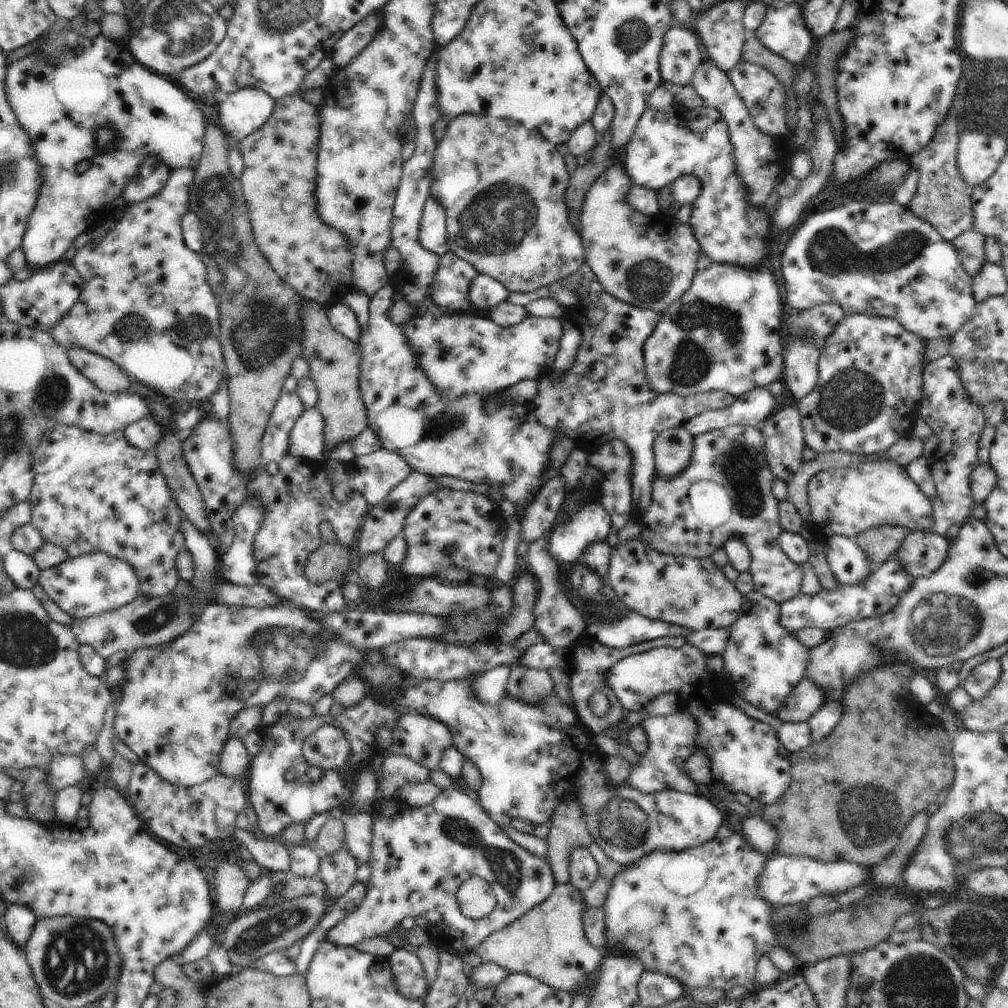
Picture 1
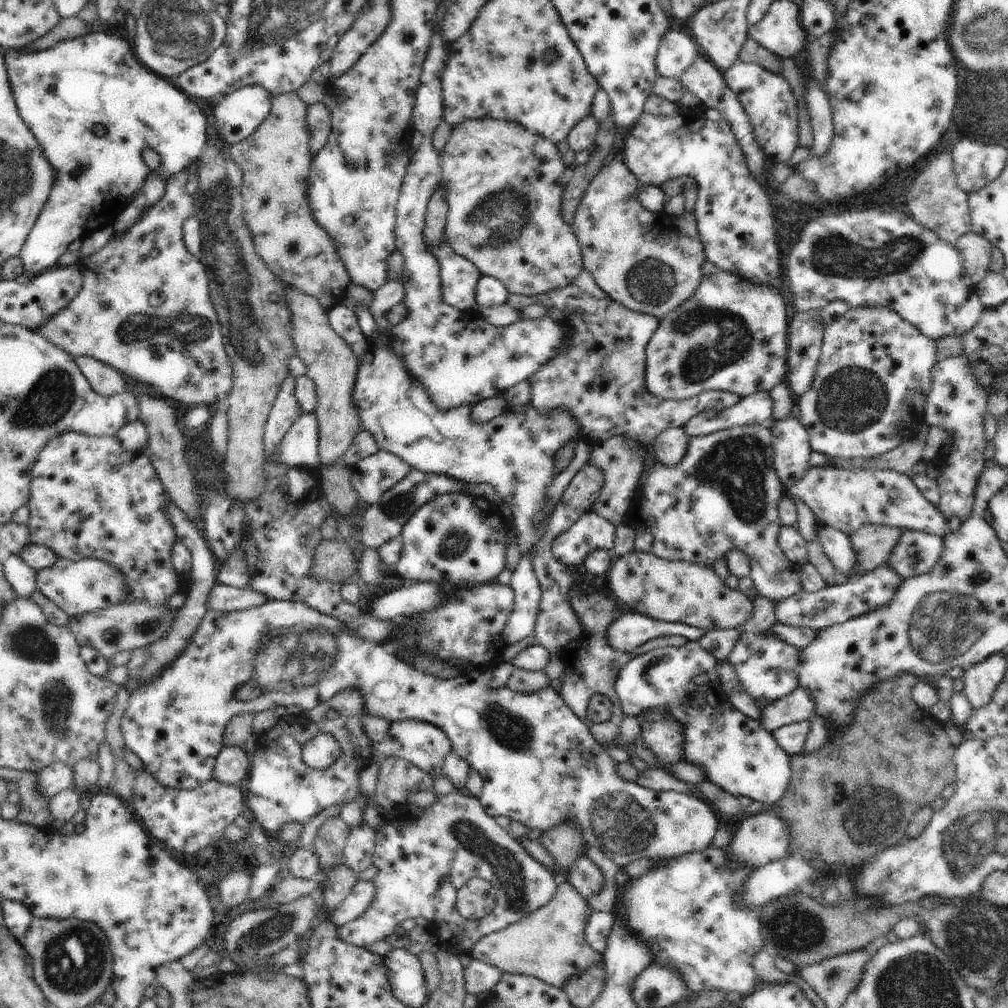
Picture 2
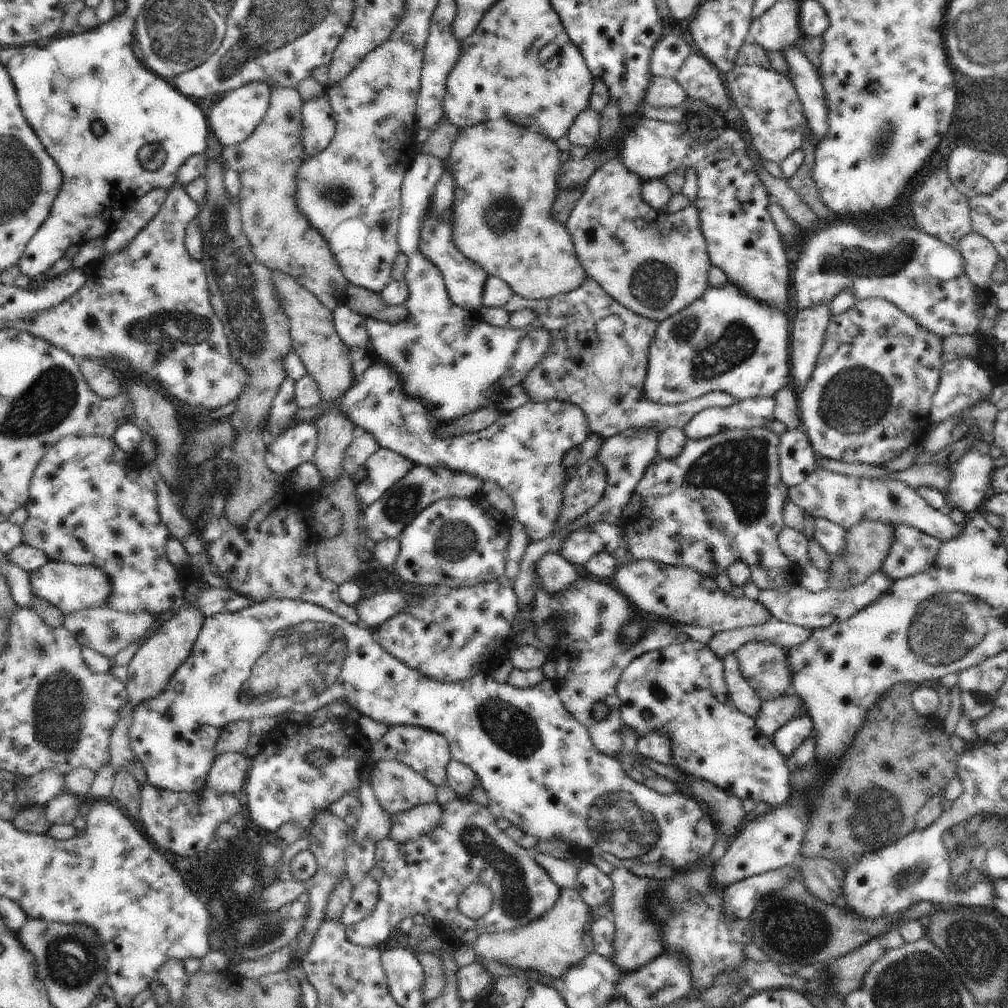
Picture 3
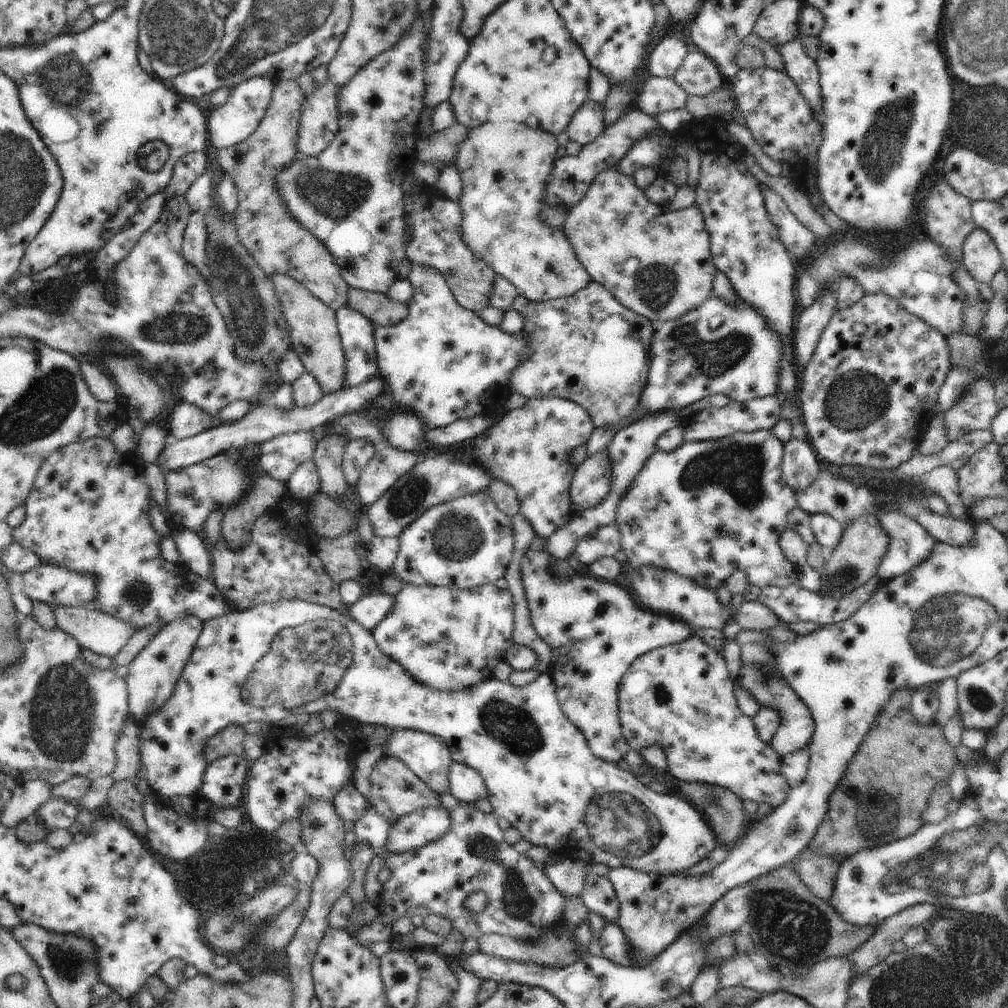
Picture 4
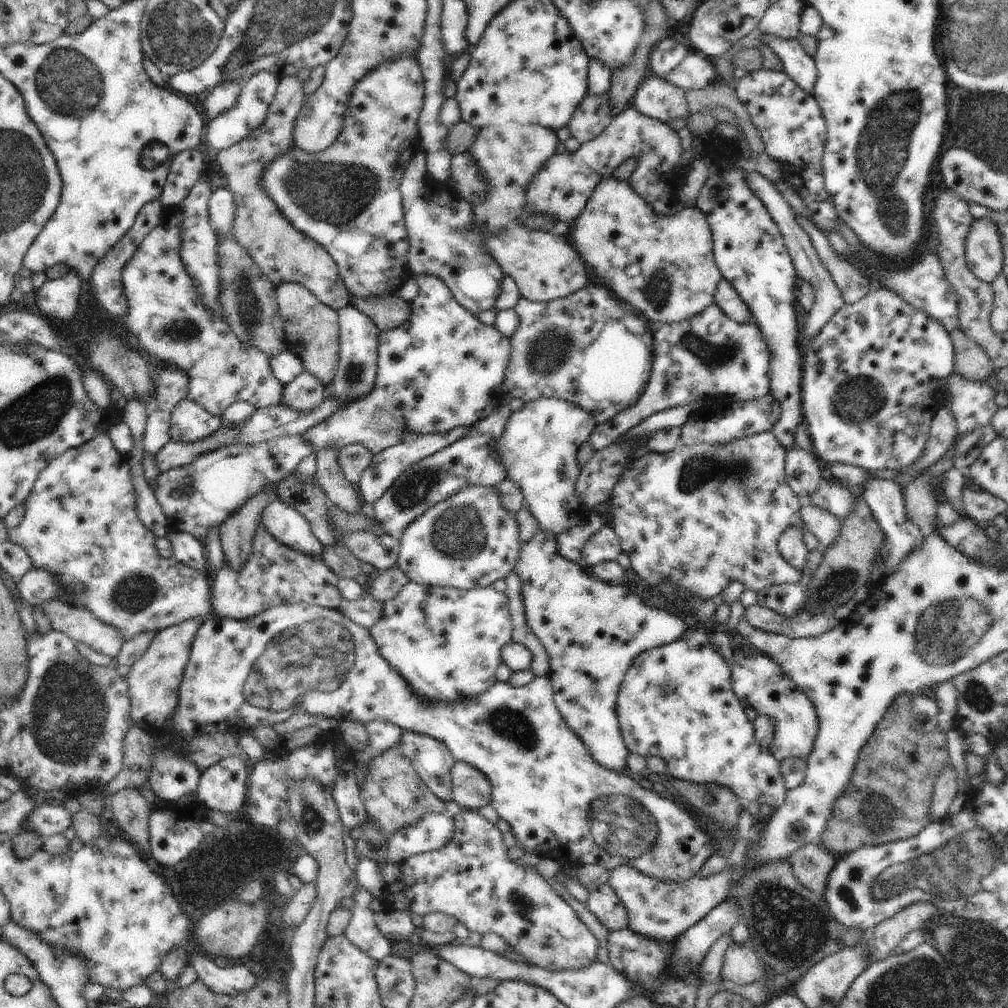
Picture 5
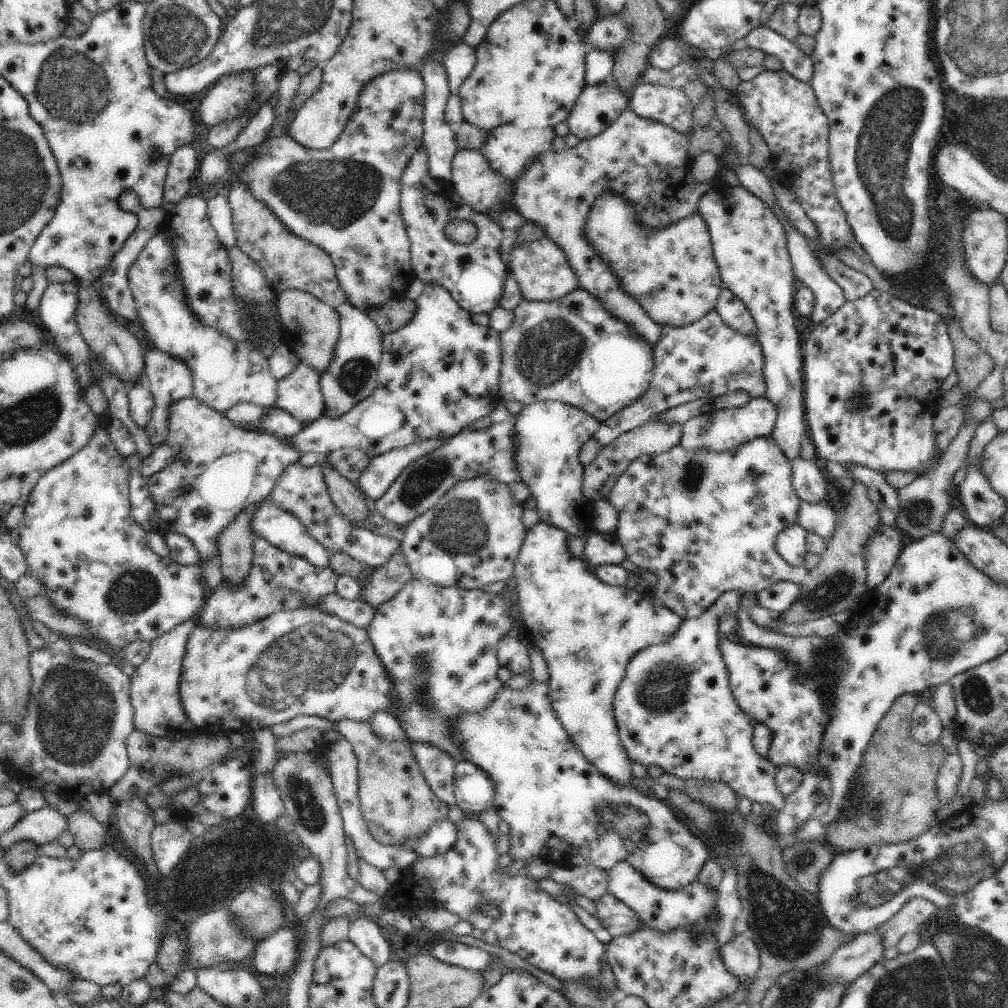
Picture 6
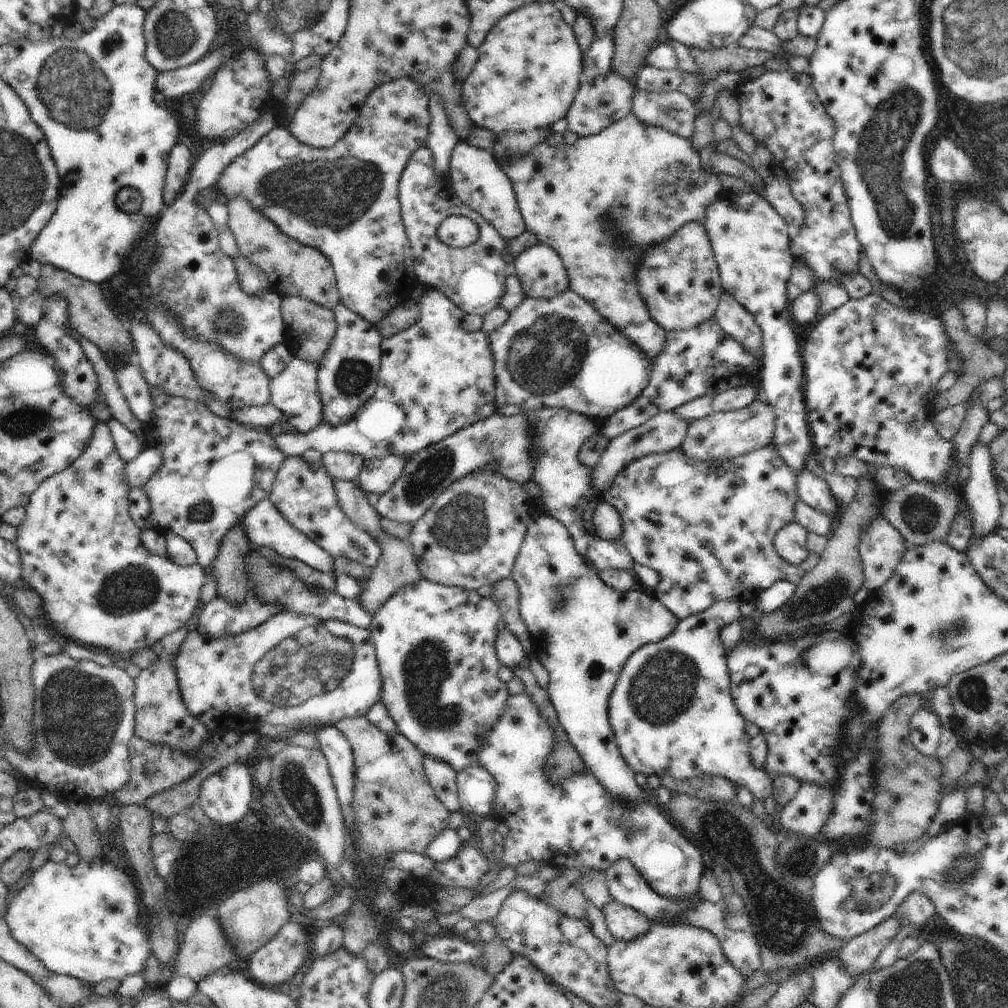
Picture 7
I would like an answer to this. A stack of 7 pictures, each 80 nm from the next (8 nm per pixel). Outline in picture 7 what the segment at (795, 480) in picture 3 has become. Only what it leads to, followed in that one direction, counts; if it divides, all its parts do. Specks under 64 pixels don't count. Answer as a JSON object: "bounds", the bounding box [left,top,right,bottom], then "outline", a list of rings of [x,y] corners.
{"bounds":[797,468,839,518],"outline":[[[807,468],[804,469],[797,476],[797,491],[800,499],[822,514],[833,518],[838,512],[839,501],[823,476],[816,476]]]}

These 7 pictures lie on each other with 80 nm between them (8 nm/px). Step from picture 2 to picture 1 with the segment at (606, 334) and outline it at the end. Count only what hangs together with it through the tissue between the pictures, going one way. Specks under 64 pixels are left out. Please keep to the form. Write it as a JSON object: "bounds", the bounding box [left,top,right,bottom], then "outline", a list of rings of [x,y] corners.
{"bounds":[507,262,736,516],"outline":[[[584,262],[577,272],[570,274],[564,280],[555,281],[550,286],[540,288],[535,292],[510,293],[507,301],[525,308],[533,301],[542,298],[552,298],[558,304],[562,304],[565,316],[578,326],[582,334],[582,344],[580,344],[576,362],[570,368],[570,372],[566,372],[566,376],[552,380],[550,375],[543,375],[538,379],[538,396],[534,398],[534,408],[532,409],[535,418],[544,427],[560,431],[574,440],[575,447],[588,454],[596,452],[601,445],[610,442],[610,440],[622,440],[630,450],[630,456],[632,456],[632,468],[630,468],[631,500],[634,509],[632,514],[633,516],[636,516],[637,512],[642,515],[646,514],[646,510],[652,502],[652,484],[655,478],[654,470],[656,470],[653,443],[656,436],[664,430],[685,426],[702,412],[727,408],[734,403],[736,397],[722,391],[707,391],[687,396],[673,394],[672,392],[656,392],[650,385],[648,376],[646,376],[643,351],[646,340],[654,333],[654,328],[660,322],[663,313],[627,304],[612,296],[610,292],[606,292],[602,284],[596,279],[596,274],[592,272],[588,262]]]}

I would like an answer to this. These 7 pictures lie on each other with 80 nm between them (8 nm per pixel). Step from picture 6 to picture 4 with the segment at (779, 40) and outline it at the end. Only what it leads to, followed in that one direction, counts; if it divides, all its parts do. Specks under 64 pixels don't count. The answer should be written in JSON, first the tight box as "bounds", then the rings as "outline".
{"bounds":[776,37,822,122],"outline":[[[801,37],[793,38],[790,42],[777,46],[776,50],[783,58],[785,73],[796,83],[798,90],[810,103],[815,112],[815,119],[822,122],[819,68],[815,59],[804,51]]]}

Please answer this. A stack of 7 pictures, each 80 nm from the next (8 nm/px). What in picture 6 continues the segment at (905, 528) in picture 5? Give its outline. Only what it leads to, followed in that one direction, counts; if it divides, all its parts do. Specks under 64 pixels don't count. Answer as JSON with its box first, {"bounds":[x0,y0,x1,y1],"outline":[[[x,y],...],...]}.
{"bounds":[844,463,899,527],"outline":[[[856,463],[844,465],[855,482],[862,482],[868,487],[868,496],[878,507],[880,523],[896,527],[895,520],[899,513],[897,490],[886,481],[885,474]]]}

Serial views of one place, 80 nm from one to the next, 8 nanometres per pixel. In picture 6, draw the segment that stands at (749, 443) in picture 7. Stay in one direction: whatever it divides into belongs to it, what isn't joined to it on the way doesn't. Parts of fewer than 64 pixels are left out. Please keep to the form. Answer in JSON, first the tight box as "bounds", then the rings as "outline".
{"bounds":[679,397,776,453],"outline":[[[756,397],[750,399],[748,404],[738,408],[724,409],[691,418],[683,425],[683,435],[679,445],[686,449],[686,452],[706,450],[713,453],[725,453],[726,451],[737,451],[757,438],[770,437],[776,419],[775,404],[772,404],[766,397]]]}

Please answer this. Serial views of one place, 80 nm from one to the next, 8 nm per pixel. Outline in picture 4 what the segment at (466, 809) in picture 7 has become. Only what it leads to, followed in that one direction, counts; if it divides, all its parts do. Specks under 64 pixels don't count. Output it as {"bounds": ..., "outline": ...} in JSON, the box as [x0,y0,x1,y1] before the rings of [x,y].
{"bounds":[449,763,489,805],"outline":[[[452,763],[449,768],[449,792],[460,803],[474,805],[489,798],[486,781],[477,770],[464,763]]]}

